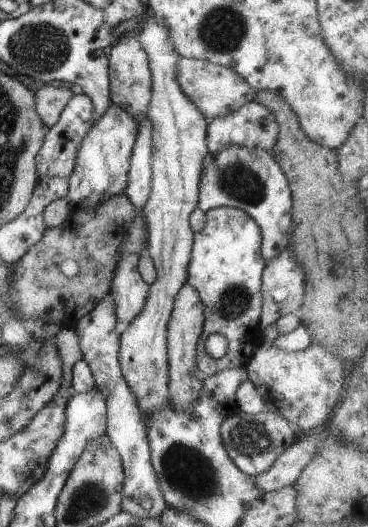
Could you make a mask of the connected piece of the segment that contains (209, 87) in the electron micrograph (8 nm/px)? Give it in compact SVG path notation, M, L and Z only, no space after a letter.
M179 57L176 61L176 80L180 90L208 121L238 110L244 103L253 101L257 93L236 71L213 65L205 60Z

